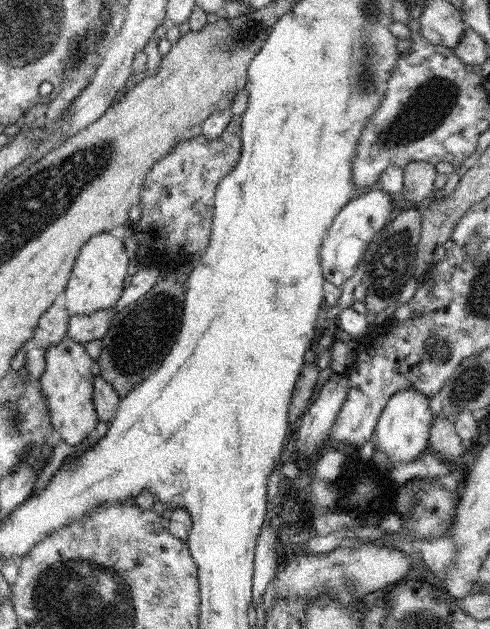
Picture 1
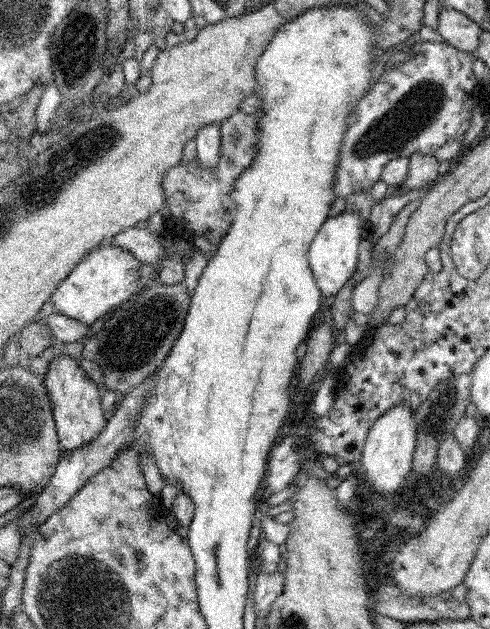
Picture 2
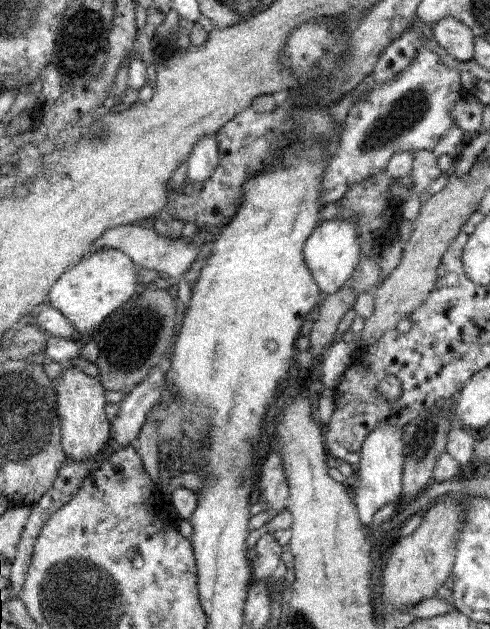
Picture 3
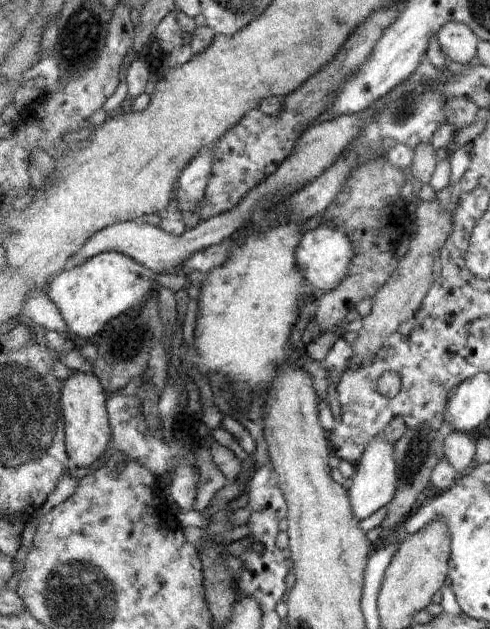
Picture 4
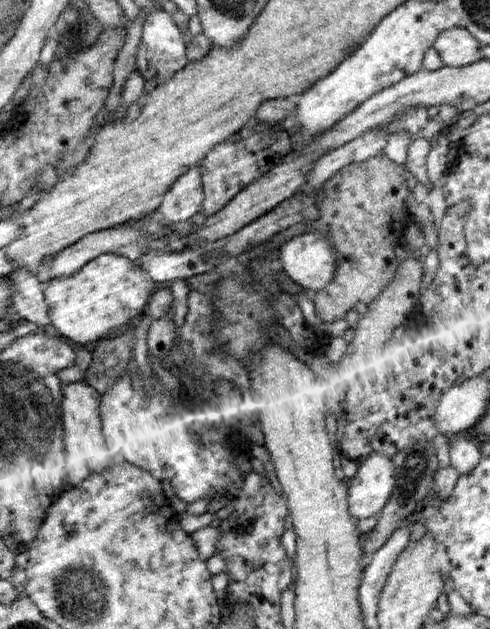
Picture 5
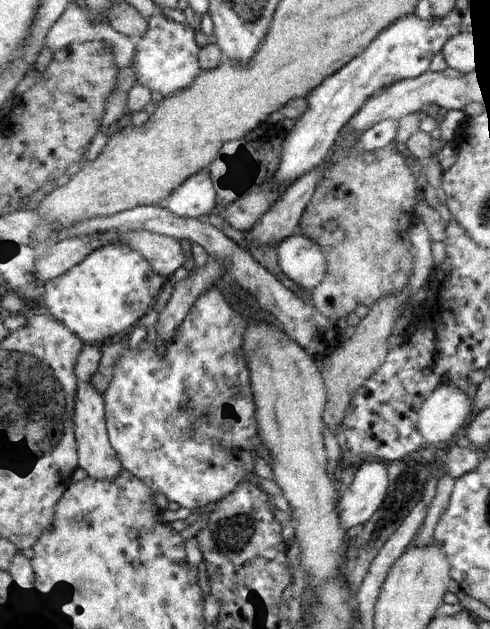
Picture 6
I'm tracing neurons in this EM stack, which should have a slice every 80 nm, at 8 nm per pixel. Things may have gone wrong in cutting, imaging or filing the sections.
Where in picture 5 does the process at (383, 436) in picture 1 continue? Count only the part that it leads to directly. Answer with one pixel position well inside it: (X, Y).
(371, 489)

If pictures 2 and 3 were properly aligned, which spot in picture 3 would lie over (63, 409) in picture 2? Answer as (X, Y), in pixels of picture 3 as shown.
(65, 412)

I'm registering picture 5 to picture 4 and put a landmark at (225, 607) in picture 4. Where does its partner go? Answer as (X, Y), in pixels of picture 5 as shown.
(229, 606)

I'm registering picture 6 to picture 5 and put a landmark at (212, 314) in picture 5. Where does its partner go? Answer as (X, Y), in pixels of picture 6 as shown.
(216, 314)

